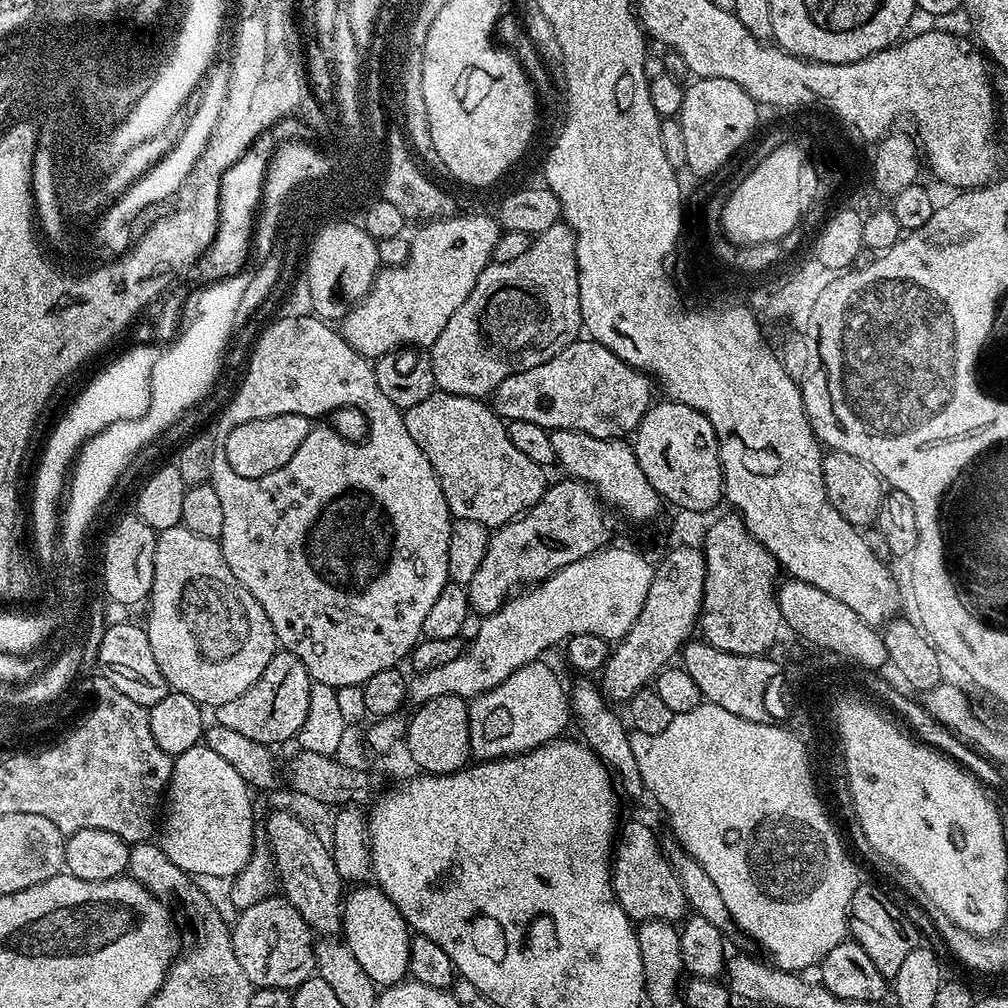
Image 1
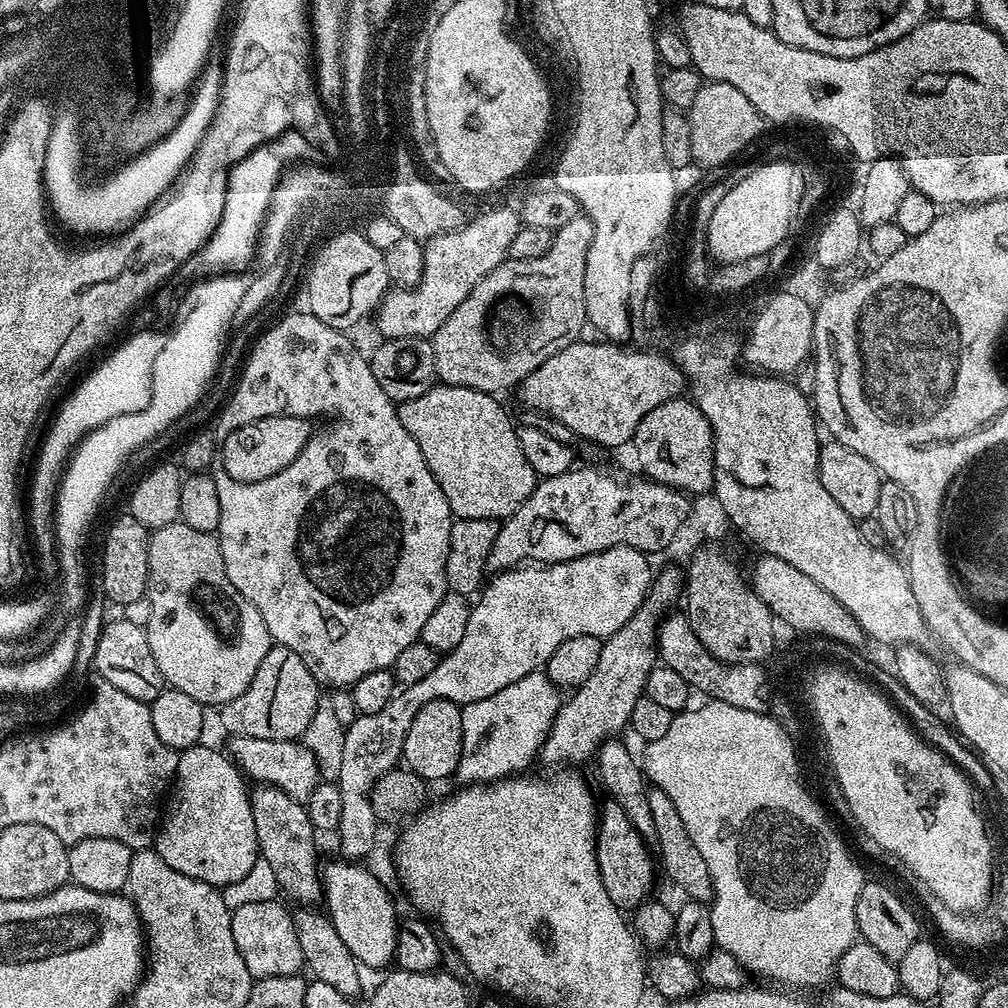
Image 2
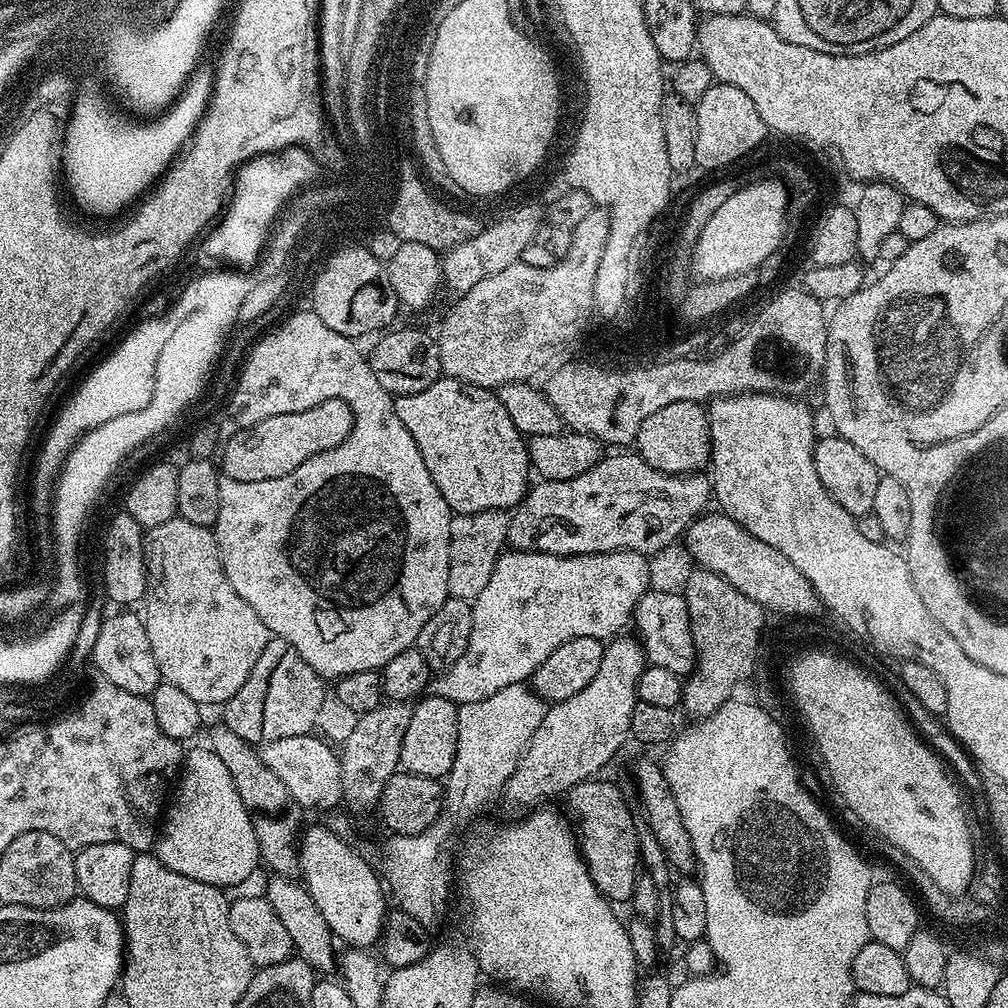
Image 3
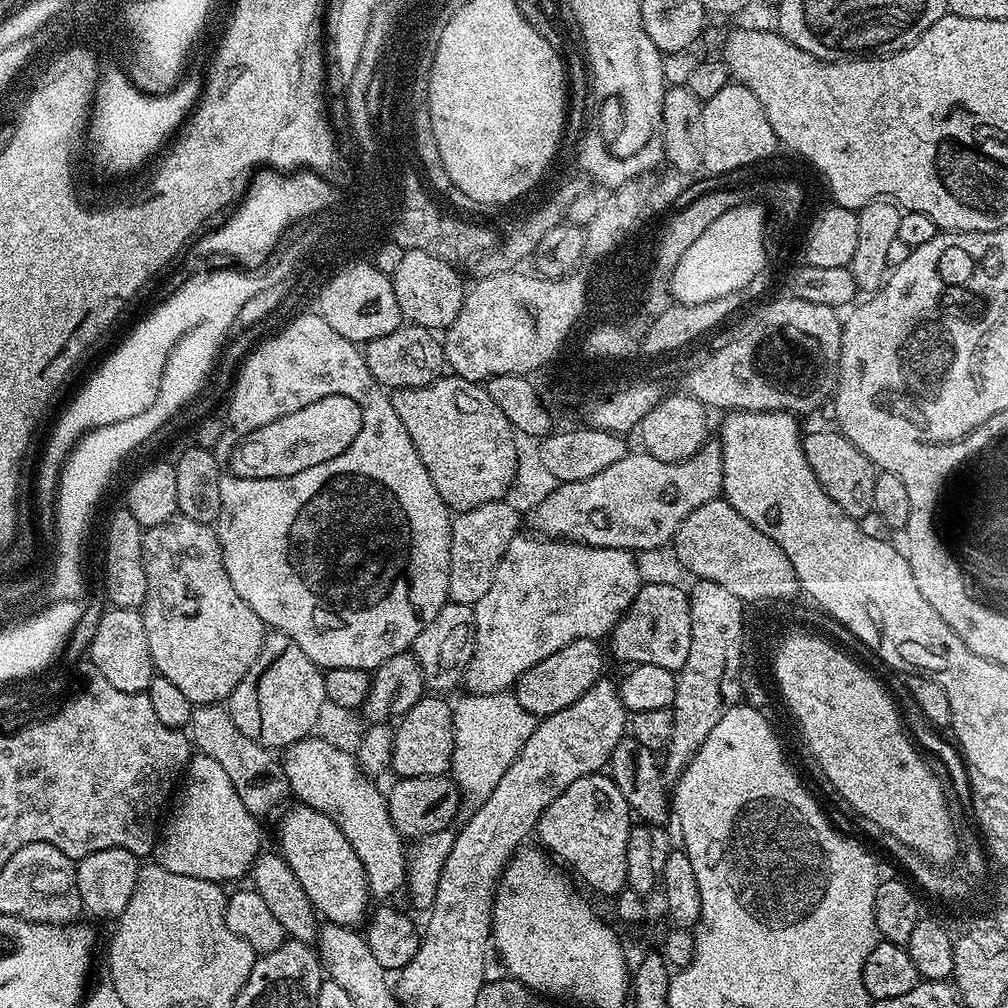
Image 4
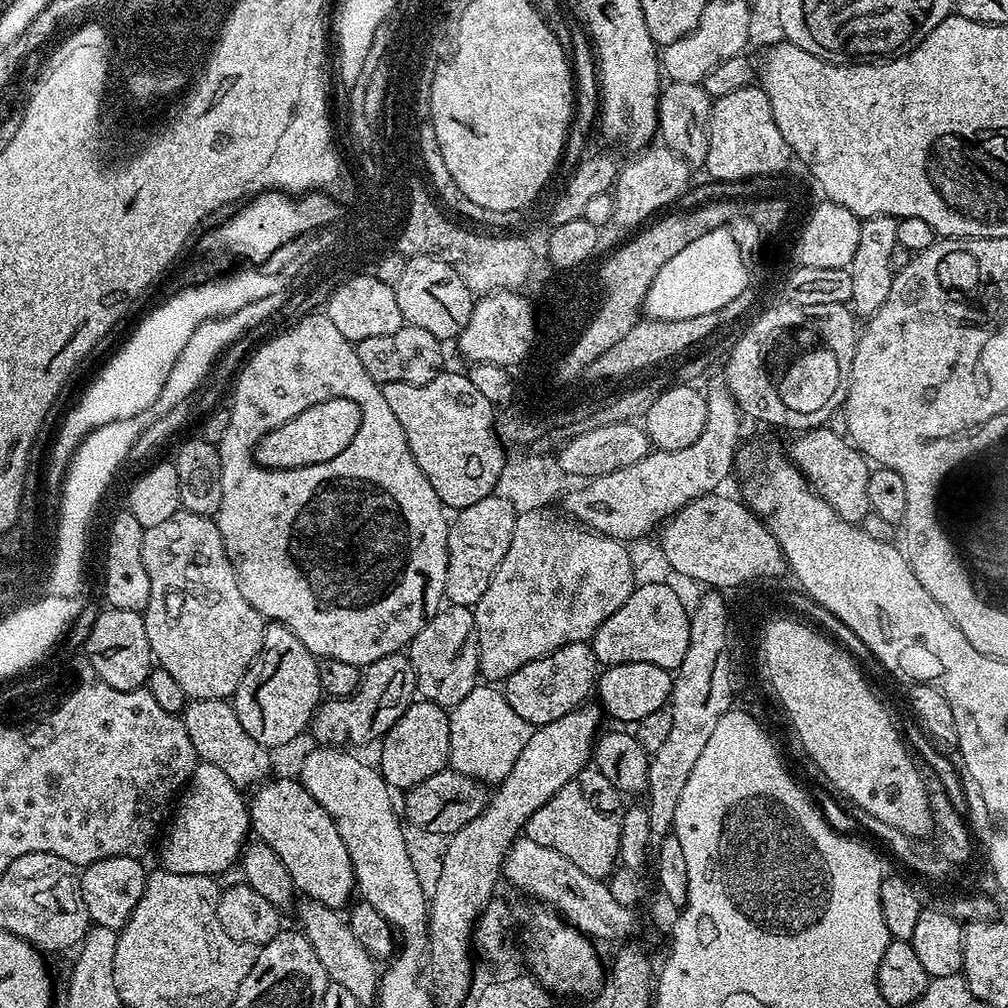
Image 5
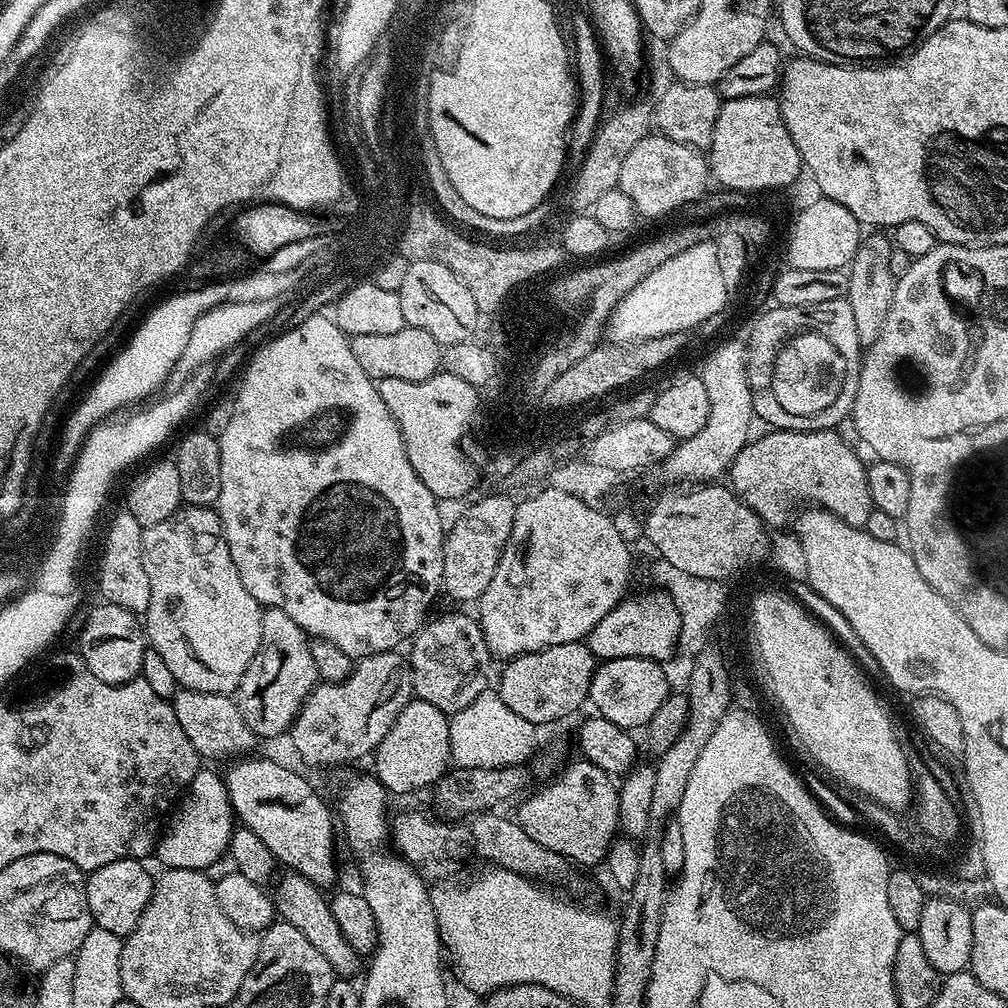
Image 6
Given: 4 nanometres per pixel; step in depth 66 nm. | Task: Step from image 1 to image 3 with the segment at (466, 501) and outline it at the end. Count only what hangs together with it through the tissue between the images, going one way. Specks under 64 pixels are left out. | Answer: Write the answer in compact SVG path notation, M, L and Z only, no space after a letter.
M441 375L440 379L426 386L426 390L395 397L395 401L398 419L406 430L410 430L410 438L414 438L418 454L422 454L422 462L426 462L426 470L430 470L430 478L434 478L434 486L438 486L453 513L474 514L491 508L512 510L528 495L528 445L495 391L455 380L453 376Z

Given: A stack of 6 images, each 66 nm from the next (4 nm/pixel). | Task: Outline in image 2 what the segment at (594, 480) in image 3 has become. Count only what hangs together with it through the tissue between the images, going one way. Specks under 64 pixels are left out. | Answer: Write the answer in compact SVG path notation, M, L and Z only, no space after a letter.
M573 466L566 474L545 476L536 485L525 504L500 524L498 538L488 559L489 569L507 570L523 565L525 562L541 564L564 564L568 560L577 560L586 554L601 552L607 548L616 548L619 544L630 546L645 554L671 549L674 534L678 526L685 522L690 500L677 488L668 488L643 475L636 474L633 480L623 480L620 476L611 476L600 468L580 468Z

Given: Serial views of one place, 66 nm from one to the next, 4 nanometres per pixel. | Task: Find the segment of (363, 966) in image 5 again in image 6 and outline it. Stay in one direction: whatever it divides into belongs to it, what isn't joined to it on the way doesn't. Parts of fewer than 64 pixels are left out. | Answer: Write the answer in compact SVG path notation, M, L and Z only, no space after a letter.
M289 871L288 876L281 875L275 881L276 889L271 889L270 895L274 905L274 912L283 923L290 926L298 926L302 934L313 946L322 954L326 954L326 962L330 962L333 973L341 977L348 978L356 968L358 957L356 951L346 942L342 930L338 930L338 922L334 922L332 905L327 895L323 896L321 889L315 884L311 884L304 876L299 876L297 872Z

